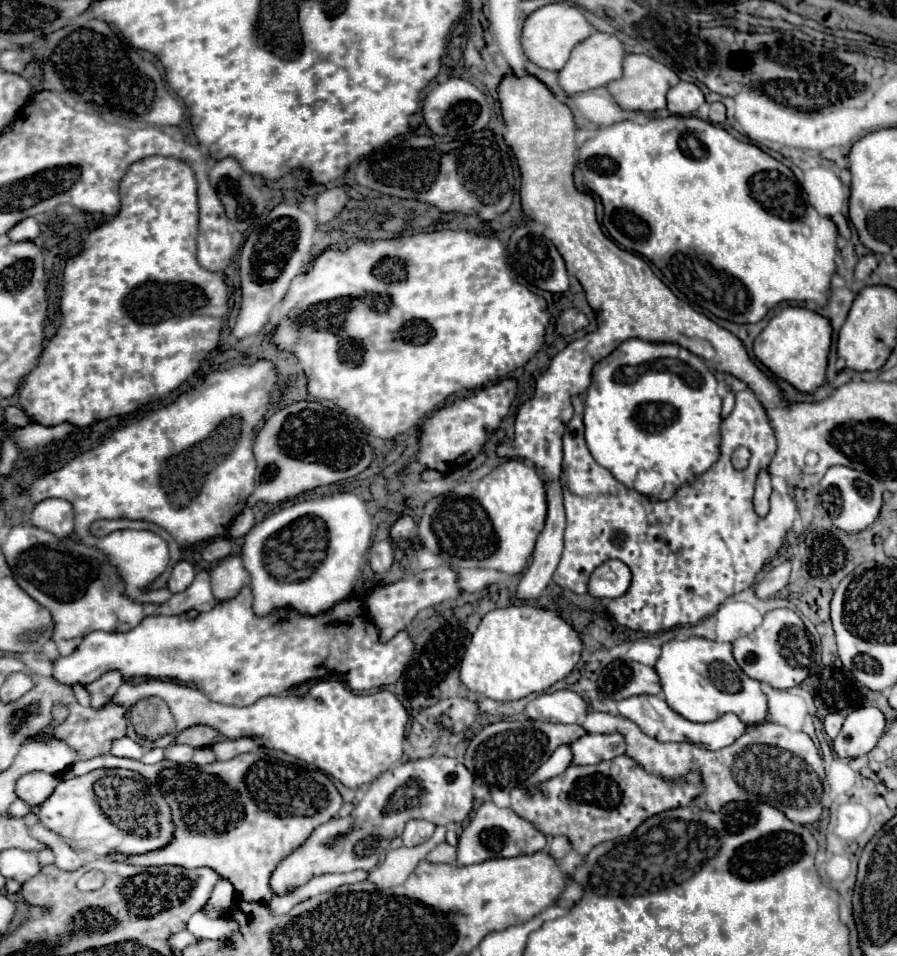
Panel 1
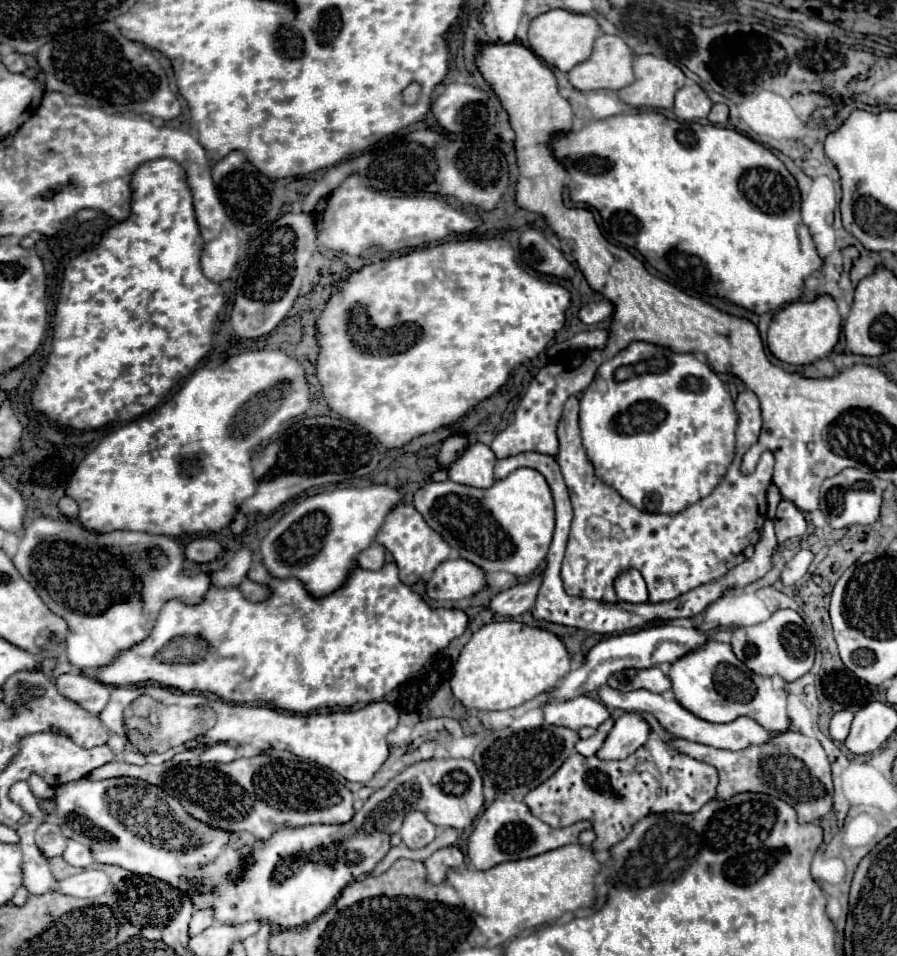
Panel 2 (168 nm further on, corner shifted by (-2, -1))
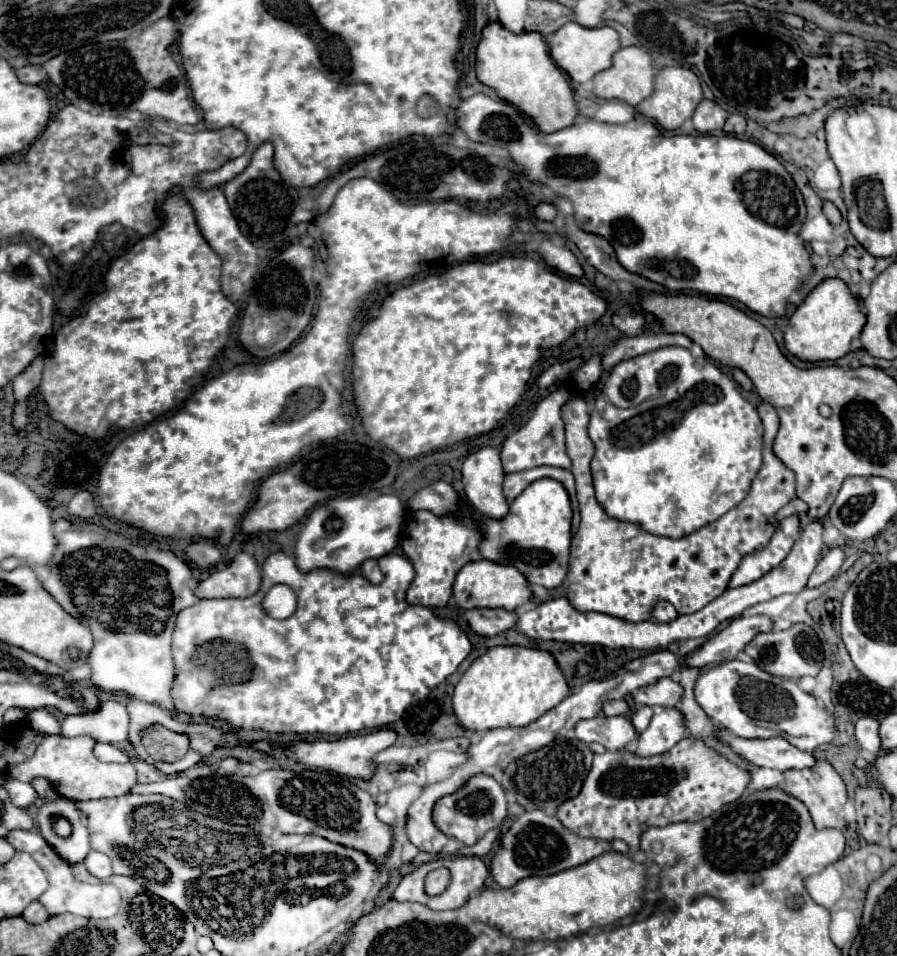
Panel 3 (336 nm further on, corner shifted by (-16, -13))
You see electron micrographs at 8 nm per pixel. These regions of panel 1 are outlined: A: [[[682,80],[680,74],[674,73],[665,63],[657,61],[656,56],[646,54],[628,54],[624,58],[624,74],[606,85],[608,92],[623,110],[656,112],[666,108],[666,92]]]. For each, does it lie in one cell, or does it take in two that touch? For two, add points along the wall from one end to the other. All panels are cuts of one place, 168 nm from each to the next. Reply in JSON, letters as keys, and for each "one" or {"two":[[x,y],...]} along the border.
{"A":"one"}

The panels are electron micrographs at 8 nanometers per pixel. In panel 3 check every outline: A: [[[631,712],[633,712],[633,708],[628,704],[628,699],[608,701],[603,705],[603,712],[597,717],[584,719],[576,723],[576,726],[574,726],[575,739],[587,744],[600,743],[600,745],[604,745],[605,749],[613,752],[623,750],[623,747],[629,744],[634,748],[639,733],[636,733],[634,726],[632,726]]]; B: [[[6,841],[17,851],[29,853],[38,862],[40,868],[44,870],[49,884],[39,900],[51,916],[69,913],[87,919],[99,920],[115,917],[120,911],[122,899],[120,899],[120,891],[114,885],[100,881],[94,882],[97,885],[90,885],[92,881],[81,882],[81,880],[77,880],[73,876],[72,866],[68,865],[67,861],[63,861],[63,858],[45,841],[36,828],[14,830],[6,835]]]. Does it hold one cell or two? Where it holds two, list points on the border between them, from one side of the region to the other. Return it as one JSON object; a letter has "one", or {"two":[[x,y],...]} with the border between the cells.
{"A":{"two":[[602,714],[607,716],[619,714],[629,716]]},"B":"one"}

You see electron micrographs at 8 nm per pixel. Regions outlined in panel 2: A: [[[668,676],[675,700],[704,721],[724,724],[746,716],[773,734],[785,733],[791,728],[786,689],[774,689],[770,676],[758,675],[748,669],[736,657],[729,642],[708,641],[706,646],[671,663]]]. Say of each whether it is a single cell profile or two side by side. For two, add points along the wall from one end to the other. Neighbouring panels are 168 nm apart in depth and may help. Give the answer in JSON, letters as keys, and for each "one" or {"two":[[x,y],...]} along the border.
{"A":"one"}

